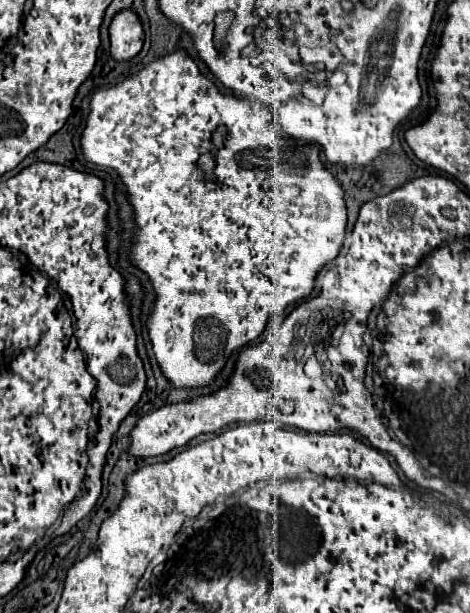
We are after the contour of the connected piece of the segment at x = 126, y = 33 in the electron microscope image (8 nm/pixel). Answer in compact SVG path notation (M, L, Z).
M120 10L110 24L110 52L116 60L130 60L142 50L144 30L136 12Z

